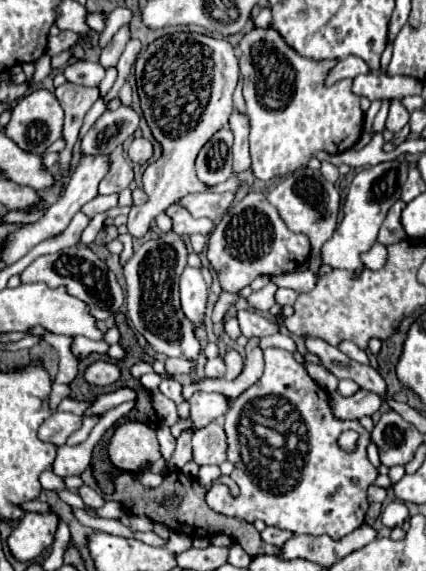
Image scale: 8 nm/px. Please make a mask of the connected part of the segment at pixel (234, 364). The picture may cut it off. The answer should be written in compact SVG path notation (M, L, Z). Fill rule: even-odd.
M235 350L225 352L225 354L223 354L223 362L225 362L225 366L227 366L227 374L225 374L227 380L233 380L233 378L239 376L239 372L243 370L243 358L241 358L239 352L235 352Z

